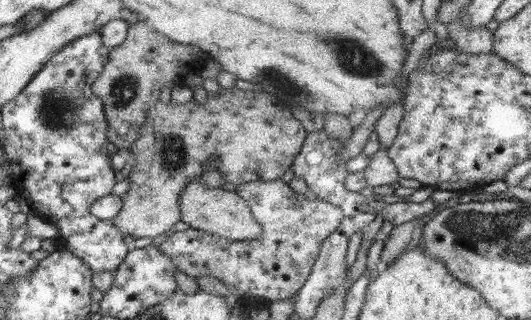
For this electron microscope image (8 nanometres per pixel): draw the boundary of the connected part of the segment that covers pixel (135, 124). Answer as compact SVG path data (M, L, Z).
M148 21L129 25L126 40L110 50L102 72L91 88L93 94L102 99L110 130L109 142L122 151L128 150L139 137L139 130L147 124L146 113L159 101L160 90L183 83L189 73L199 73L209 58L196 46L170 40L152 28Z

